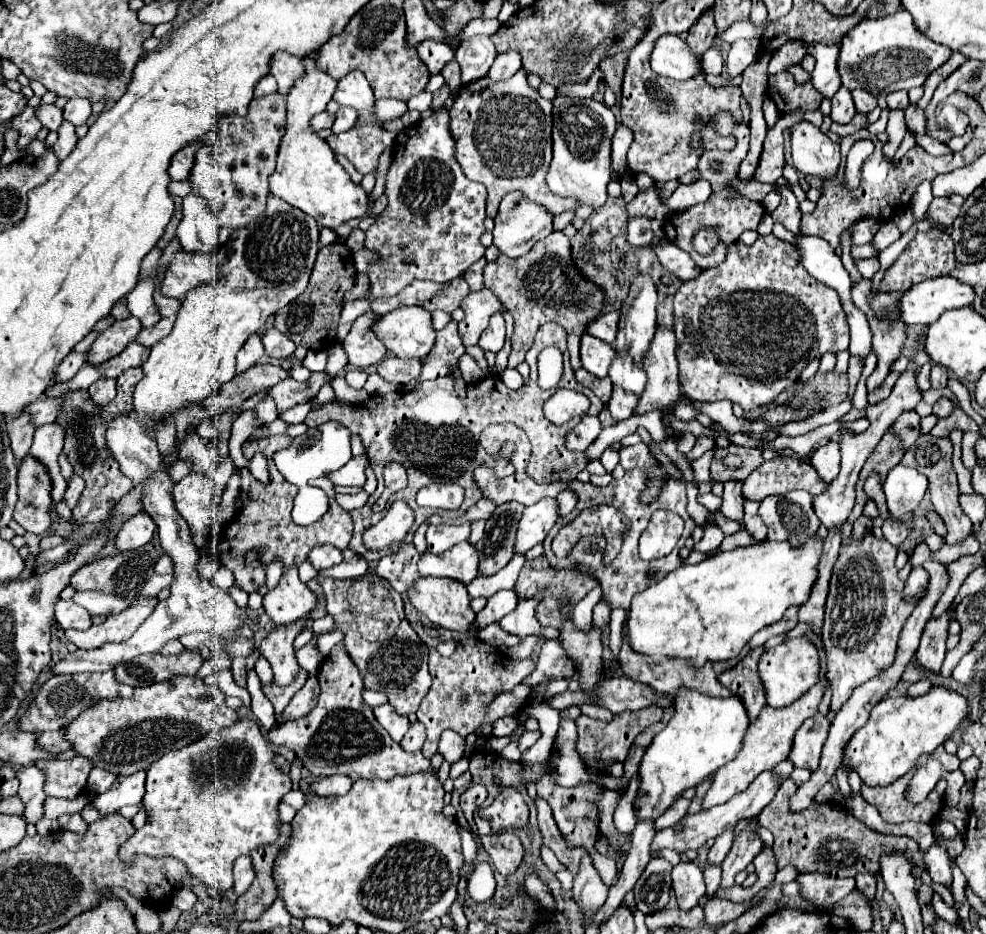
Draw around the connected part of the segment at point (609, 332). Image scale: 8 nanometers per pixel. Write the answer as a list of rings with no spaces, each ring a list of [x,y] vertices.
[[[609,311],[605,315],[601,315],[599,319],[595,319],[589,327],[587,333],[591,333],[593,337],[607,341],[609,345],[613,343],[613,339],[617,337],[617,323],[619,323],[619,313],[617,311]]]

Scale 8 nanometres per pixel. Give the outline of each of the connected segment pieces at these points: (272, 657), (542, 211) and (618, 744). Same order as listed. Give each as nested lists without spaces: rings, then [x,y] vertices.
[[[303,621],[285,625],[285,627],[277,627],[257,647],[261,651],[261,655],[271,663],[275,683],[281,687],[293,683],[293,679],[297,677],[297,671],[301,669],[295,659],[295,651],[293,651],[293,639],[301,633],[301,627],[303,627]]]
[[[509,193],[509,195],[503,197],[503,201],[499,205],[499,213],[495,217],[493,245],[497,245],[499,251],[507,257],[513,257],[513,259],[523,257],[527,251],[531,251],[531,247],[539,239],[545,239],[553,231],[551,221],[553,221],[553,215],[545,207],[523,199],[519,193]]]
[[[645,707],[641,711],[633,711],[633,713],[621,713],[621,715],[613,715],[613,719],[609,723],[605,721],[599,721],[599,719],[591,719],[591,717],[585,717],[585,715],[579,715],[575,719],[575,725],[577,725],[577,753],[585,765],[585,771],[589,775],[593,775],[595,779],[601,779],[601,775],[609,775],[609,767],[613,763],[619,761],[619,757],[627,757],[629,753],[629,747],[633,745],[635,737],[647,729],[649,725],[661,721],[663,717],[663,709],[661,707]]]

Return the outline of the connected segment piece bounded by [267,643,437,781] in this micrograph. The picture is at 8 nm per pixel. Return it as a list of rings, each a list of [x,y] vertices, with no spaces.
[[[337,643],[327,655],[327,659],[323,659],[317,679],[321,687],[317,707],[309,715],[305,715],[301,721],[289,721],[289,723],[283,723],[279,729],[271,729],[267,735],[269,743],[291,749],[301,759],[303,767],[307,767],[309,773],[315,777],[329,777],[335,773],[343,773],[351,777],[353,781],[357,781],[357,779],[373,779],[373,777],[393,779],[397,775],[413,775],[417,771],[433,771],[433,775],[437,775],[437,769],[431,767],[431,761],[421,751],[415,751],[415,753],[403,751],[403,747],[391,739],[391,735],[381,727],[381,723],[377,723],[373,709],[363,701],[365,685],[363,685],[361,673],[351,661],[351,657],[345,655],[345,647],[341,643]]]

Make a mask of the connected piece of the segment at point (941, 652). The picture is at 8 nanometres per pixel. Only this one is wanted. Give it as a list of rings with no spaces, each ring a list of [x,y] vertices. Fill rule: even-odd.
[[[947,609],[941,617],[931,617],[925,625],[925,631],[921,635],[921,643],[917,649],[917,661],[921,667],[929,671],[939,671],[945,659],[945,641],[949,635],[949,623],[951,623],[951,609]]]

